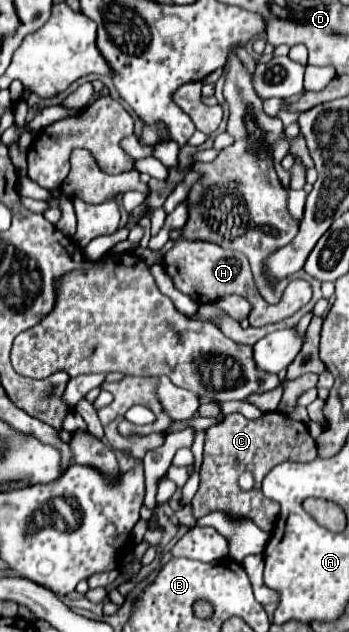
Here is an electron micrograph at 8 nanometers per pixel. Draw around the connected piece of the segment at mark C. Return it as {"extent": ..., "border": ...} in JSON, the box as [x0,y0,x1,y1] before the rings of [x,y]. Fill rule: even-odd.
{"extent":[193,412,317,530],"border":[[[267,412],[261,418],[249,420],[243,414],[229,414],[225,422],[207,428],[205,432],[205,452],[199,472],[199,490],[193,500],[195,520],[207,516],[209,512],[225,512],[229,518],[249,518],[261,530],[271,530],[279,516],[279,504],[265,498],[261,492],[263,478],[273,466],[281,462],[311,462],[317,458],[315,440],[303,422],[295,422],[279,412]],[[241,472],[251,472],[255,478],[253,490],[245,492],[239,488],[237,478]]]}

